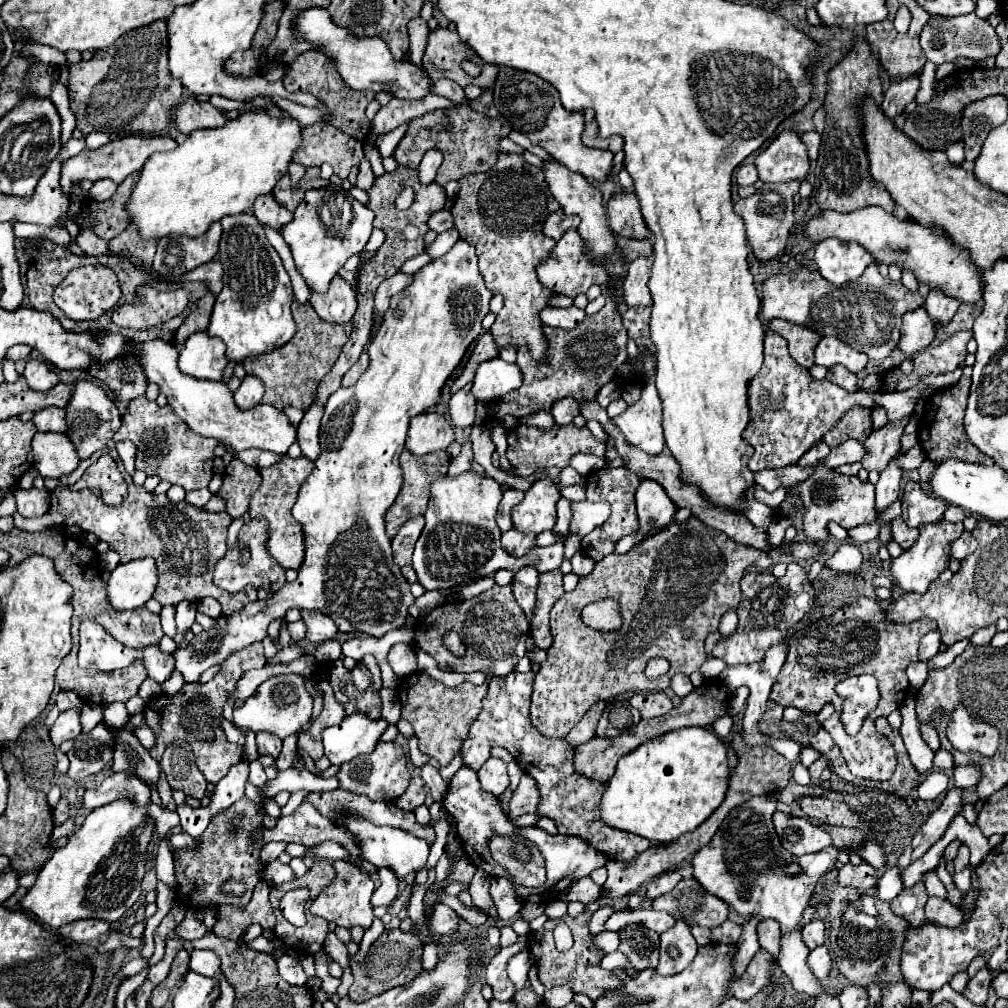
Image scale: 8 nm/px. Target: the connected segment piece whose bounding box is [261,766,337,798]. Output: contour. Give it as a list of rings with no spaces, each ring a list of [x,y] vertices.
[[[287,768],[283,772],[277,774],[275,780],[269,780],[261,786],[261,792],[267,798],[273,798],[275,794],[279,794],[281,790],[289,790],[289,792],[297,792],[297,790],[307,790],[307,792],[323,792],[323,790],[335,790],[337,788],[337,780],[335,778],[321,778],[313,772],[309,772],[307,768]]]

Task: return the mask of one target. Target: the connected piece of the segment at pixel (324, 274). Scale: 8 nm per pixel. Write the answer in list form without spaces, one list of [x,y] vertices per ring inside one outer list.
[[[339,186],[323,190],[307,190],[303,202],[297,206],[295,216],[281,228],[281,236],[291,248],[295,268],[307,282],[311,292],[323,294],[333,276],[343,268],[347,258],[359,254],[367,244],[373,230],[373,212],[343,192]]]

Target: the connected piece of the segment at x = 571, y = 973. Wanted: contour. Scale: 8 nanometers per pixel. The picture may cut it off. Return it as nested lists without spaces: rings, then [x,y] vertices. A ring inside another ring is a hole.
[[[583,912],[581,914],[581,922],[579,920],[573,920],[571,916],[563,916],[561,920],[565,924],[569,924],[571,928],[571,934],[573,934],[573,948],[569,948],[567,952],[559,952],[555,948],[555,942],[553,942],[553,928],[557,926],[557,918],[555,920],[547,920],[543,930],[537,932],[537,934],[531,934],[529,936],[529,948],[539,948],[535,954],[539,956],[537,964],[539,964],[539,980],[545,984],[545,988],[553,988],[553,986],[569,986],[573,992],[579,992],[579,994],[585,994],[589,996],[591,1000],[599,998],[603,994],[605,988],[613,988],[613,986],[621,986],[621,982],[607,970],[601,970],[597,964],[599,960],[603,958],[603,954],[595,952],[593,946],[591,946],[591,932],[587,928],[587,916],[589,912]]]

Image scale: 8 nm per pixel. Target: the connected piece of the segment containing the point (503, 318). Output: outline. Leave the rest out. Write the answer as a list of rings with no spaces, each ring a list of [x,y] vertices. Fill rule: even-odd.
[[[499,154],[491,172],[469,174],[459,180],[461,190],[451,208],[459,236],[477,248],[479,270],[491,294],[501,294],[505,304],[489,328],[499,350],[511,346],[527,346],[533,360],[547,358],[549,344],[543,332],[539,312],[547,308],[549,298],[557,296],[537,278],[537,264],[553,250],[555,240],[541,232],[545,218],[559,208],[551,196],[543,172],[523,162],[519,154]]]

